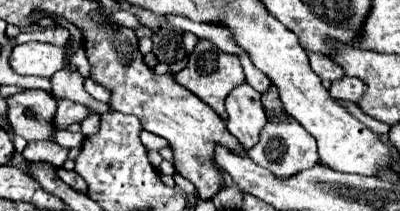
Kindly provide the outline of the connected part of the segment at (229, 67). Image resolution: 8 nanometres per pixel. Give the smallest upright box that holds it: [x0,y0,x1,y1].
[174,40,244,120]

